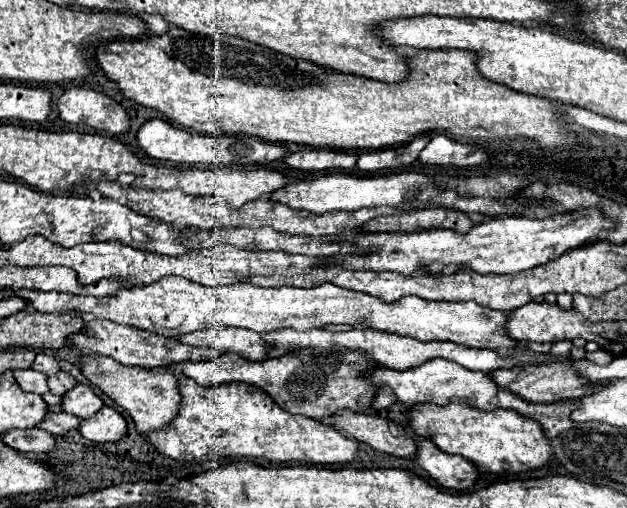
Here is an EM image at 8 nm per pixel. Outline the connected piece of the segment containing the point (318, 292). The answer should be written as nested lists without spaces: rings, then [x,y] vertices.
[[[167,276],[165,280],[159,280],[149,286],[133,286],[133,288],[123,288],[117,292],[117,296],[105,296],[105,298],[93,298],[93,296],[69,296],[61,292],[17,292],[19,296],[25,296],[31,306],[35,306],[37,312],[87,312],[97,318],[109,318],[119,324],[129,324],[141,330],[149,330],[161,336],[177,338],[187,332],[195,330],[205,330],[213,326],[239,326],[239,328],[249,328],[255,332],[263,330],[273,330],[273,328],[301,328],[301,330],[311,330],[311,328],[325,328],[329,324],[345,324],[353,328],[407,328],[407,330],[383,330],[383,332],[399,332],[401,336],[411,336],[421,342],[425,340],[449,340],[455,344],[463,344],[469,348],[493,348],[501,352],[501,356],[509,356],[515,348],[515,340],[511,340],[505,332],[505,320],[507,312],[497,312],[489,310],[485,306],[479,306],[475,302],[431,302],[423,300],[417,296],[405,296],[397,300],[395,304],[385,304],[369,294],[363,292],[353,292],[345,290],[333,284],[321,284],[315,288],[261,288],[255,284],[229,284],[229,286],[205,286],[197,282],[189,282],[187,278],[181,276]]]

